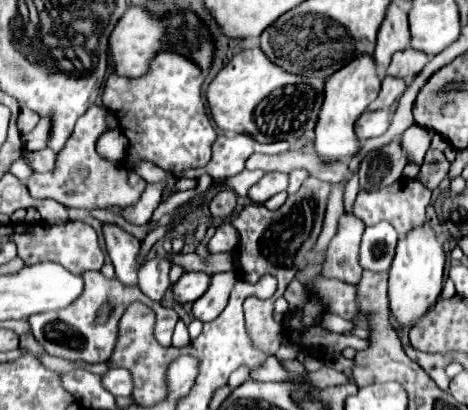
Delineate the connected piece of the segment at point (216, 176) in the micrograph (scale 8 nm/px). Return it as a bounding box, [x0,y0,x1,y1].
[173,132,291,180]

